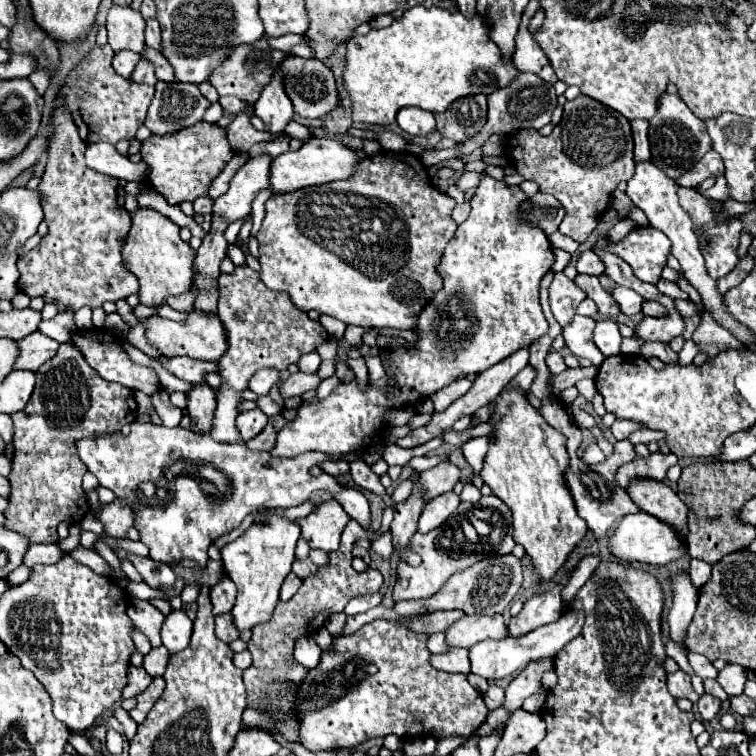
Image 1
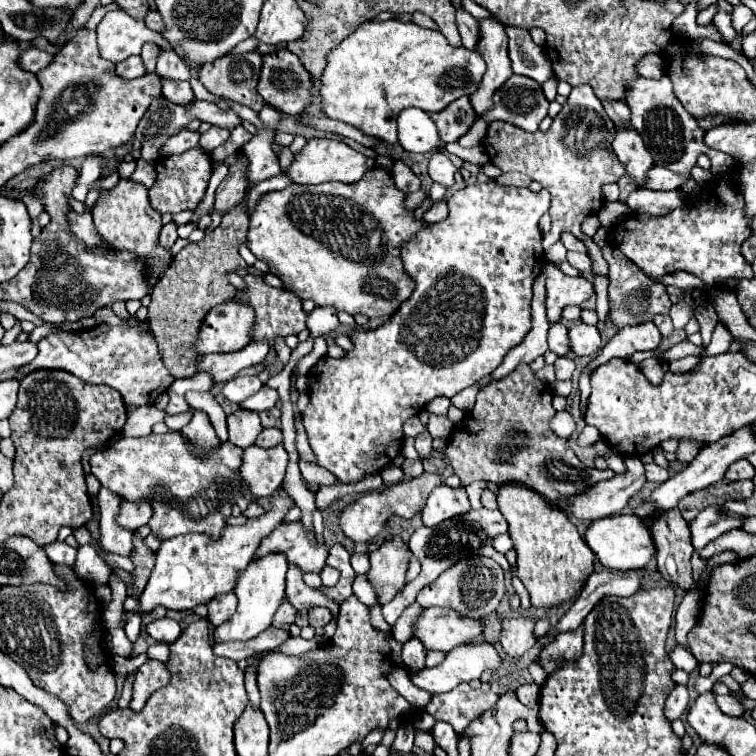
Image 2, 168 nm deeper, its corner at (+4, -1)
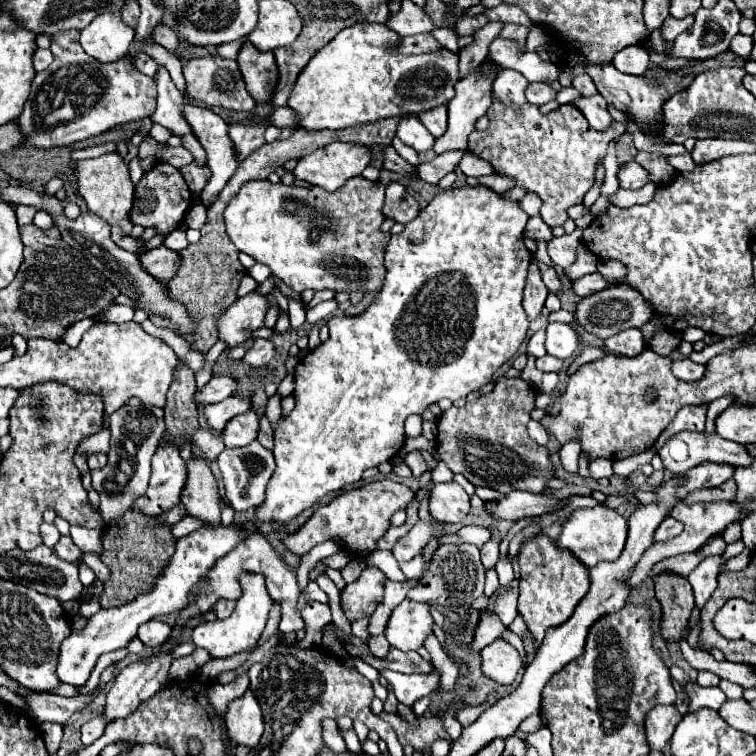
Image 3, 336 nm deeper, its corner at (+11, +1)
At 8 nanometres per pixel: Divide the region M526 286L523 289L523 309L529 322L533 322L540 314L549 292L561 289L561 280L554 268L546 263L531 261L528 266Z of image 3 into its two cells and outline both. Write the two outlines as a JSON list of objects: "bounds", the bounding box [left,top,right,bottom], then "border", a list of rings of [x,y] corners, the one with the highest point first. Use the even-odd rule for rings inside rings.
[{"bounds":[523,261,549,322],"border":[[[531,261],[528,266],[526,286],[523,289],[523,309],[527,313],[529,322],[533,322],[540,314],[549,290],[542,282],[541,271],[538,268],[537,261]]]},{"bounds":[537,261,561,292],"border":[[[537,261],[538,268],[541,271],[541,278],[544,285],[546,285],[549,292],[557,292],[561,289],[561,280],[555,272],[554,268],[546,263],[541,263]]]}]

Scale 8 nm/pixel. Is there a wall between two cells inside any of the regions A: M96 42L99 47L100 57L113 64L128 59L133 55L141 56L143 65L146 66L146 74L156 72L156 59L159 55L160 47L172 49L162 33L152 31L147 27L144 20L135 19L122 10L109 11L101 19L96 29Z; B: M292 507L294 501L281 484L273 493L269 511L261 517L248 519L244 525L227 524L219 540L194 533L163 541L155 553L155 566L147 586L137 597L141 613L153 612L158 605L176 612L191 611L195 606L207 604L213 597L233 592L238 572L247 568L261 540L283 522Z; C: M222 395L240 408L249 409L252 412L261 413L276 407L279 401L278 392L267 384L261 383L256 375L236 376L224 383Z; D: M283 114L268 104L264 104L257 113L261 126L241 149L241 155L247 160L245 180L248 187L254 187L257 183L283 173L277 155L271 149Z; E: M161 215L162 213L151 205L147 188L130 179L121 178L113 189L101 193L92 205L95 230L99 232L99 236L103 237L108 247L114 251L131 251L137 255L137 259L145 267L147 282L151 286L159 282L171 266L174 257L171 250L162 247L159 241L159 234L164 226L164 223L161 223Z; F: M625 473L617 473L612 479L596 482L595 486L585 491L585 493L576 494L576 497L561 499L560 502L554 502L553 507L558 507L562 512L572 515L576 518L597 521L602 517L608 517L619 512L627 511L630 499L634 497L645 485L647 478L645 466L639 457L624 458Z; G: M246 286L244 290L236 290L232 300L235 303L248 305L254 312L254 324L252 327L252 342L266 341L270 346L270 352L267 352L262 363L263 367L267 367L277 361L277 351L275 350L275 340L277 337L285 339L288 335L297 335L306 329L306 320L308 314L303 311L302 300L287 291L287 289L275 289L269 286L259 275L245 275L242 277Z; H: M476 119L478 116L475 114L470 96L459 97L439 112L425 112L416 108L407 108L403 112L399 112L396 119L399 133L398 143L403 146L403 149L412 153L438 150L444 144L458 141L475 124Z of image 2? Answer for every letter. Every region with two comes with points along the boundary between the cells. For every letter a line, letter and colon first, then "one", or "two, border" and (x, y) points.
A: two, border (159, 47), (154, 42), (148, 41), (141, 47), (140, 55)
B: one
C: two, border (264, 384), (251, 395), (238, 404)
D: one
E: one
F: one
G: one
H: two, border (428, 112), (428, 117), (436, 127), (438, 137), (443, 144)

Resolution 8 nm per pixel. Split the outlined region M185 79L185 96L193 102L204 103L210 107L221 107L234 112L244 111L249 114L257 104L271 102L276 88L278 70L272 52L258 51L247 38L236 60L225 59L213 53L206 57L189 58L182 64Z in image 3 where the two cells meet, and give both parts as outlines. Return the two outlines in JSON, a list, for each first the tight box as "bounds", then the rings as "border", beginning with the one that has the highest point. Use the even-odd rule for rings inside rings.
[{"bounds":[235,38,278,104],"border":[[[245,38],[235,63],[244,80],[246,91],[254,101],[257,104],[271,102],[278,80],[276,60],[272,52],[258,51],[252,42]]]},{"bounds":[182,53,257,114],"border":[[[213,53],[206,57],[189,58],[182,64],[182,75],[185,79],[185,96],[193,102],[204,103],[210,107],[221,107],[234,112],[244,111],[249,114],[257,103],[246,91],[244,80],[237,63],[233,59],[225,59]]]}]

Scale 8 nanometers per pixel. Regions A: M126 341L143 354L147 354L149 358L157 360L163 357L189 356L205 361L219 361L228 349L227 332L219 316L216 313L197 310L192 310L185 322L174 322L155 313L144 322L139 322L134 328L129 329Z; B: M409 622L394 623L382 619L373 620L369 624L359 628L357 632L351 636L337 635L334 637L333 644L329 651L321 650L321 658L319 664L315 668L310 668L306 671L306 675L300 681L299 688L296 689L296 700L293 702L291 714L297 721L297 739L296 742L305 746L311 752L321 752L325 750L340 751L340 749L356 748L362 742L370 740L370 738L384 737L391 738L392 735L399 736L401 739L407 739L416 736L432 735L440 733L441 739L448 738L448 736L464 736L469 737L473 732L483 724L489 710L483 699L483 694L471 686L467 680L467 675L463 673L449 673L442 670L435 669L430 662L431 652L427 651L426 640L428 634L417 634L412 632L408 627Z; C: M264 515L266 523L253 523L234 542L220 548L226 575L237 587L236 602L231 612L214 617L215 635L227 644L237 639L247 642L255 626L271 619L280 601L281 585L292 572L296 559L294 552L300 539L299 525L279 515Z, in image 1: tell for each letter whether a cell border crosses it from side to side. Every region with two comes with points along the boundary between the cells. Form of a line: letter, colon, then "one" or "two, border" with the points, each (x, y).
A: two, border (144, 322), (146, 338), (164, 356)
B: one
C: two, border (230, 612), (231, 620), (238, 632), (239, 638)

